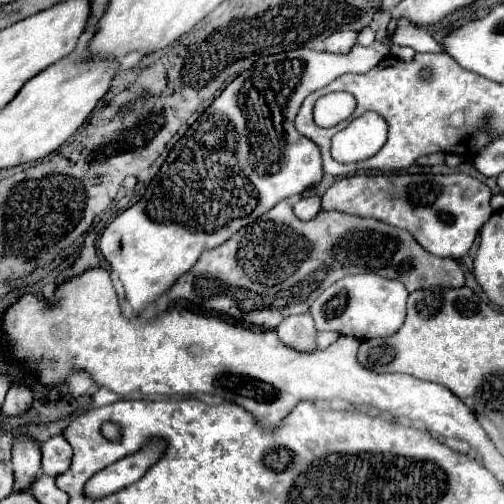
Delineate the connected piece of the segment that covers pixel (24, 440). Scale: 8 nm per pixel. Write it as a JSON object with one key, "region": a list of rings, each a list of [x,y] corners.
{"region":[[[20,436],[12,446],[14,492],[30,492],[32,482],[40,474],[40,444],[28,436]]]}

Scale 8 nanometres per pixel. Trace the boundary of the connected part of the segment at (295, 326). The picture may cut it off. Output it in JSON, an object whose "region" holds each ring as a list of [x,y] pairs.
{"region":[[[296,314],[296,316],[288,316],[286,320],[282,320],[282,324],[276,328],[278,338],[294,348],[294,350],[314,350],[314,336],[316,336],[316,328],[314,328],[314,320],[312,316],[306,314]]]}

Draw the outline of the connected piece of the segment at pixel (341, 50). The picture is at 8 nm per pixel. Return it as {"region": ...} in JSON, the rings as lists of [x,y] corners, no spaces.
{"region":[[[336,32],[332,36],[326,38],[326,50],[334,52],[334,54],[348,54],[352,50],[352,46],[356,44],[356,36],[358,32]]]}

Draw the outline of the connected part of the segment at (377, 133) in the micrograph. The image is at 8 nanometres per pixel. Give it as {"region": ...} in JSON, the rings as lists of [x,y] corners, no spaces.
{"region":[[[366,112],[332,138],[332,156],[350,164],[374,156],[386,142],[386,120],[376,112]]]}

